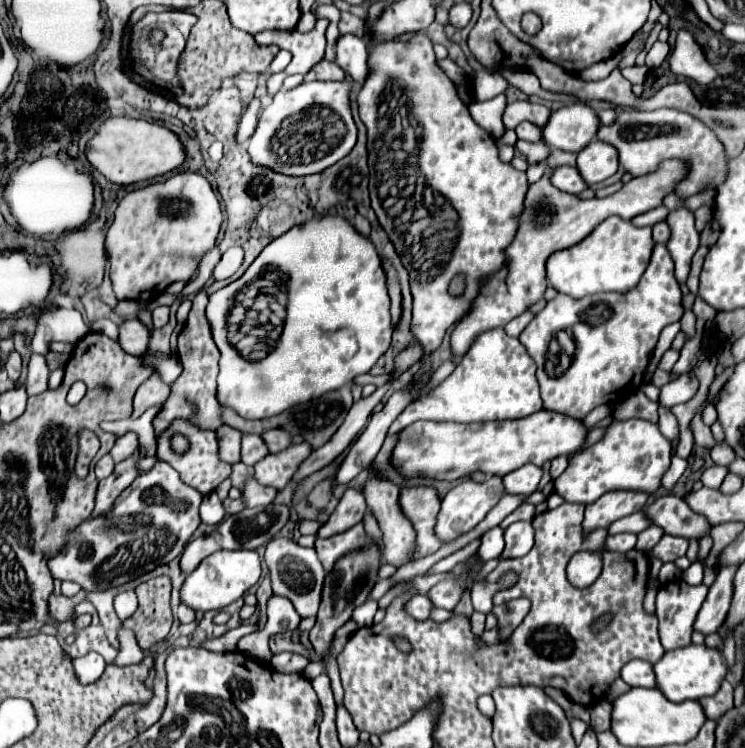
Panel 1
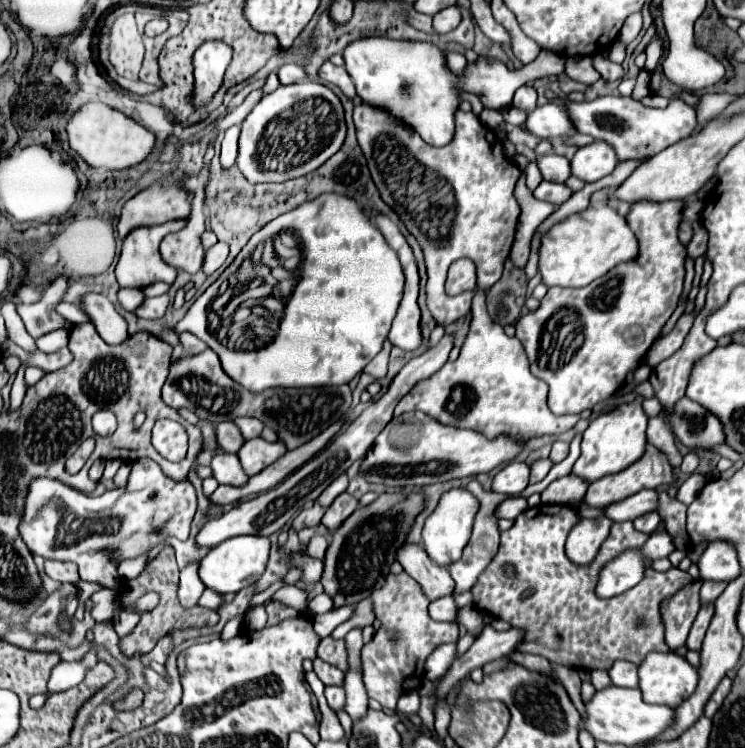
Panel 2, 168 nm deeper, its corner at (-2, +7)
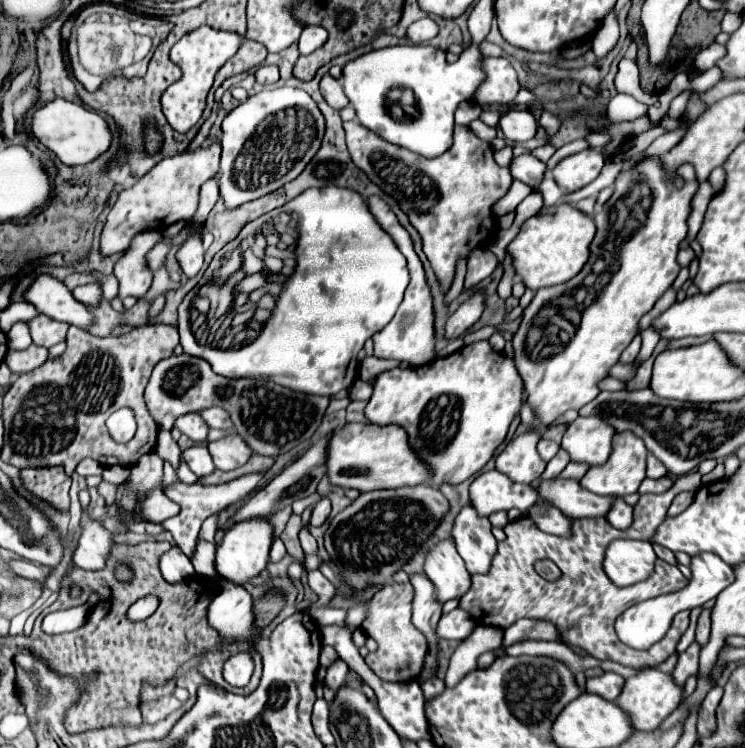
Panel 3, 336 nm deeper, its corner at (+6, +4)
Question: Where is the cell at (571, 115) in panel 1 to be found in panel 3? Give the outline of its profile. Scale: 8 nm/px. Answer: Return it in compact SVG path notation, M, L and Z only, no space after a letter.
M528 110L510 112L510 114L506 114L506 116L500 118L500 128L502 128L506 140L528 142L538 132L538 120Z

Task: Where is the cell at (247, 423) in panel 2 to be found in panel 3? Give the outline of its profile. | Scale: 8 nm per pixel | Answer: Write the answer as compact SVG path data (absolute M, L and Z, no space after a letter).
M208 408L208 410L202 410L200 416L204 418L204 422L210 428L218 428L218 430L230 430L232 428L232 420L230 420L228 412L224 412L224 408Z

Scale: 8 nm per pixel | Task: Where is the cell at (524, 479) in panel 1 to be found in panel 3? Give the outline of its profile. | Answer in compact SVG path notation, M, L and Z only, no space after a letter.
M498 470L482 472L470 484L470 500L480 516L490 516L496 510L510 508L526 512L536 502L536 498L538 494L532 488L528 488L526 484L512 482L506 474Z

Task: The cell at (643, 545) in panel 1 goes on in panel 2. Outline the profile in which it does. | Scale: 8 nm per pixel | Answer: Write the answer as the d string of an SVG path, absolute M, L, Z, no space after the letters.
M656 511L644 513L644 515L640 515L640 517L636 517L636 519L632 521L634 529L636 529L636 531L642 531L642 533L652 533L658 523L660 523L660 515L658 515Z

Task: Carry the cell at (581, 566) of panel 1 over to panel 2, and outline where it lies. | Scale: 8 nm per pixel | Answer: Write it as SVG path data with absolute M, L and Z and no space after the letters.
M580 517L578 523L570 529L568 541L566 541L566 553L576 561L576 565L588 565L592 557L596 557L600 545L604 543L604 537L608 537L612 521L606 517L586 519Z

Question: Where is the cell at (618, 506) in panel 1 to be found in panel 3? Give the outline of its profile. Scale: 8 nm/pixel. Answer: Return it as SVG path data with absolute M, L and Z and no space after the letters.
M618 432L614 438L614 446L612 446L612 454L610 454L608 462L598 468L590 468L586 472L586 476L580 480L580 486L584 486L586 490L600 494L600 496L634 494L634 492L638 492L642 480L646 478L646 454L648 454L648 450L646 450L644 442L640 442L634 432Z

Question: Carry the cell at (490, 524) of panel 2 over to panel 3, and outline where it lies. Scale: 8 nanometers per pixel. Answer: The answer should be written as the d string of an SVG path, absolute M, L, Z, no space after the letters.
M466 504L456 520L454 520L454 528L452 528L452 536L454 536L454 542L456 542L456 550L458 554L464 558L464 564L468 568L470 574L484 574L490 570L490 562L492 562L492 556L496 554L496 538L492 536L492 524L486 516L480 516L476 512L476 508L472 508L472 504Z

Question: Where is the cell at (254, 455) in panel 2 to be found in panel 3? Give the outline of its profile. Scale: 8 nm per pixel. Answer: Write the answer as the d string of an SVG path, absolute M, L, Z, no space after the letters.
M236 434L226 436L218 442L208 442L208 450L214 458L214 466L224 472L244 466L250 460L250 456L254 454L248 448L248 444L244 444L242 436L236 436Z

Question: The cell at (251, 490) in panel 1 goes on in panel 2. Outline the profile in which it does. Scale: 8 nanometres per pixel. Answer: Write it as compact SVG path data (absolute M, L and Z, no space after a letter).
M218 453L212 457L212 475L218 483L240 487L244 481L248 481L248 475L240 469L240 461L232 453Z

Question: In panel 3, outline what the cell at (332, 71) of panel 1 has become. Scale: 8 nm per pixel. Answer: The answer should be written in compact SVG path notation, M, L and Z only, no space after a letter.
M324 74L324 76L322 76L322 80L320 80L320 92L322 92L324 100L326 100L334 110L342 110L342 108L348 106L348 102L350 102L350 100L346 98L344 90L342 90L340 80L332 78L330 74Z

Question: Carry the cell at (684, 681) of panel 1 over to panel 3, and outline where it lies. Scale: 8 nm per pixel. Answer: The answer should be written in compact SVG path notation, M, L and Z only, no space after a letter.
M644 668L644 670L640 670L638 674L634 674L632 678L626 680L622 694L618 696L616 702L620 704L620 708L624 708L630 714L632 726L636 730L654 730L654 728L660 726L660 722L666 716L670 716L676 710L676 706L682 700L682 694L684 694L684 688L680 688L672 680L672 674L662 672L658 668Z

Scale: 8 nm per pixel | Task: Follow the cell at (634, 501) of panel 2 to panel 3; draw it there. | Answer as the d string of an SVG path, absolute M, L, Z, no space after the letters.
M558 478L542 482L538 494L550 500L570 518L606 516L616 500L614 496L596 496L580 488L576 480L558 480Z

